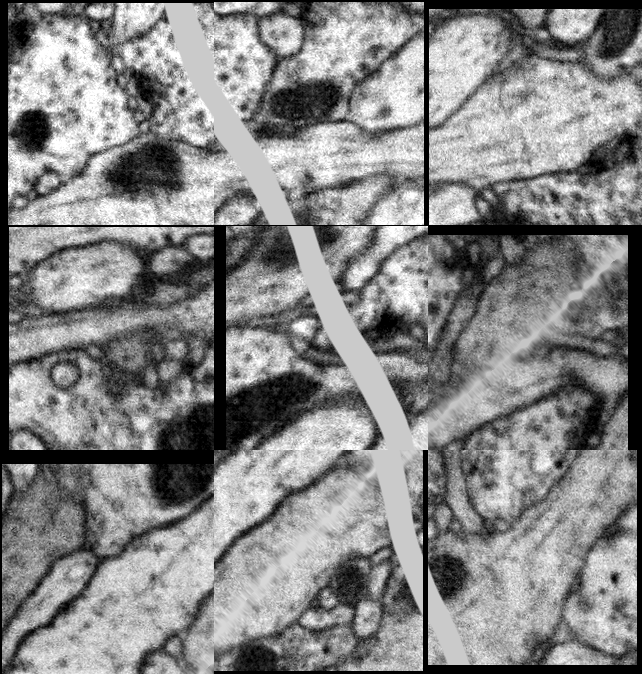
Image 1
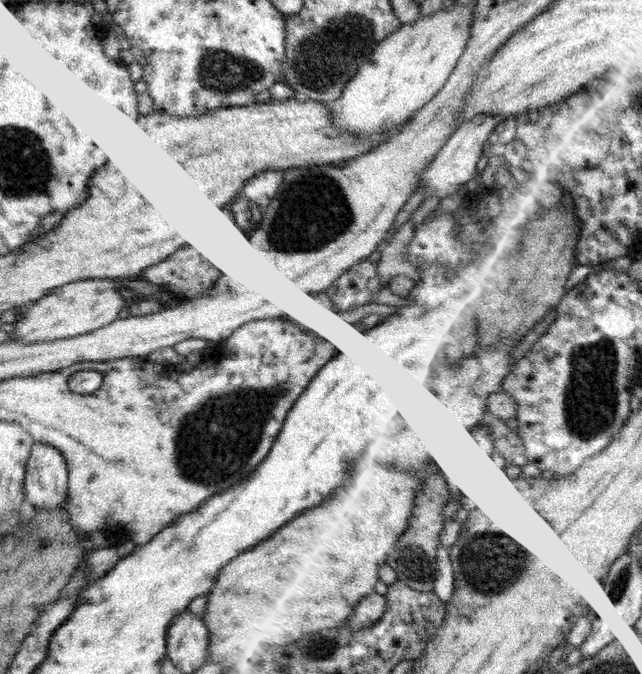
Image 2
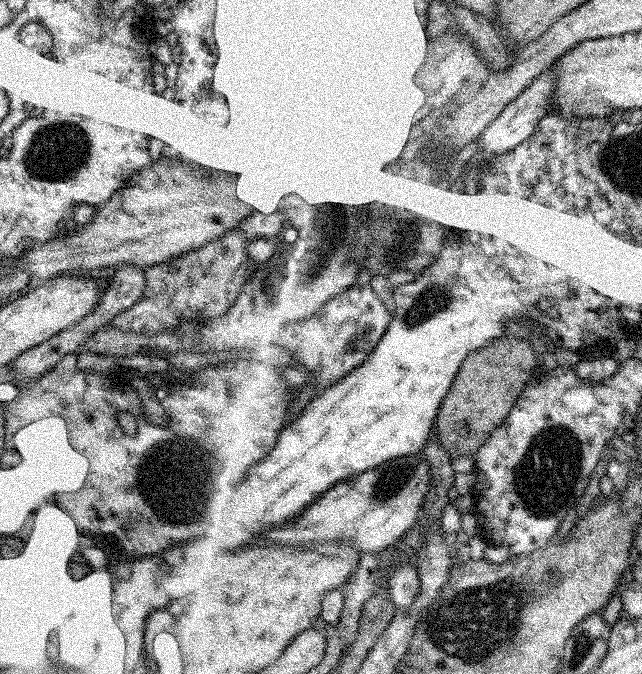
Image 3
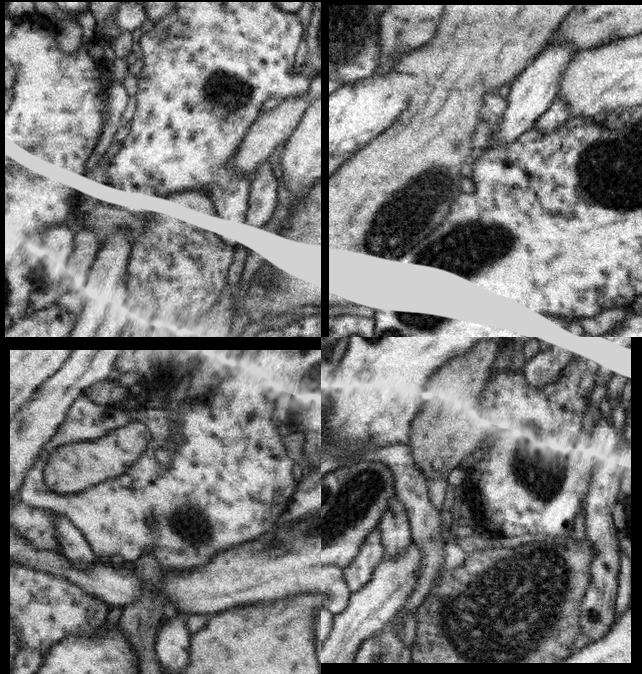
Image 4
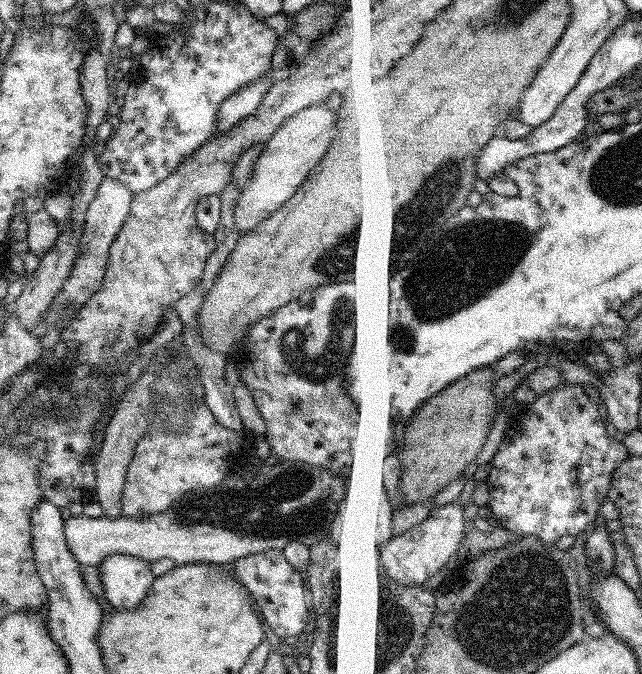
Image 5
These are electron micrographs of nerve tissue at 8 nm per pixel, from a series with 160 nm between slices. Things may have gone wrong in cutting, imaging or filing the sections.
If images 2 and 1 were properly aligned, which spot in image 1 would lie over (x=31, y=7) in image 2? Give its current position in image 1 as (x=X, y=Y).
(x=45, y=19)

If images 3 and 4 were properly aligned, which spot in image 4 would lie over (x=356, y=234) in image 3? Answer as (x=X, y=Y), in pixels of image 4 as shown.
(x=349, y=216)

